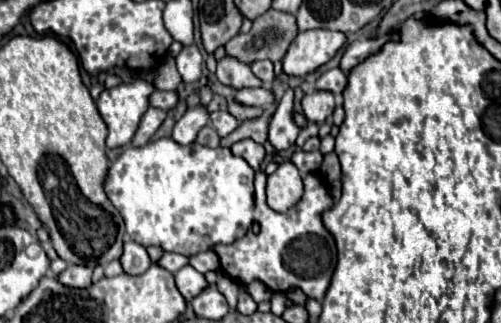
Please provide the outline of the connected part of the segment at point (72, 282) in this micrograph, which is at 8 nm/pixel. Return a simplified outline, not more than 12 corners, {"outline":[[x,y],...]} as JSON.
{"outline":[[68,266],[58,282],[70,288],[92,286],[92,270]]}

